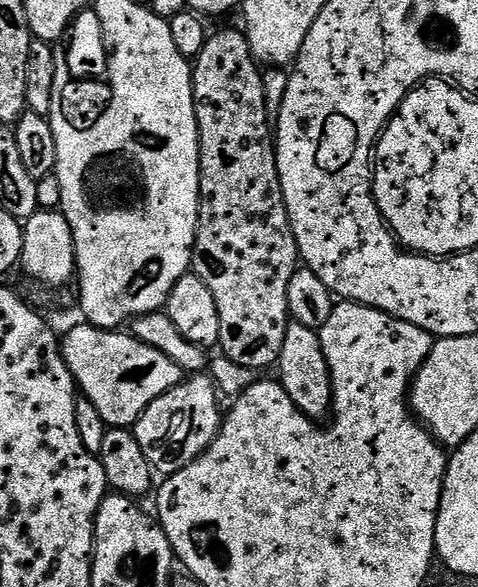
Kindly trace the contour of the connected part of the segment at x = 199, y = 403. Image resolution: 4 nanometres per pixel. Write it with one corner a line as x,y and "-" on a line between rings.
203,375
177,384
169,392
150,402
148,409
141,414
134,425
134,435
145,453
172,452
195,436
200,446
212,443
216,433
220,431
222,408
220,412
220,404
216,401
218,389
211,375

